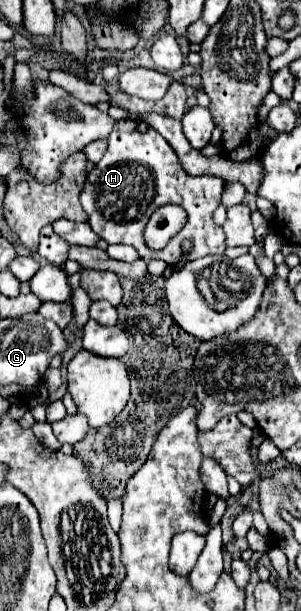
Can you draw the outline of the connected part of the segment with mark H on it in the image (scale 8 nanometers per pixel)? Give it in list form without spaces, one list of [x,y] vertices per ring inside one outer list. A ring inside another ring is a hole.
[[[121,119],[113,133],[109,135],[109,147],[103,155],[103,159],[87,173],[87,181],[81,189],[79,201],[83,211],[89,217],[89,225],[93,227],[95,233],[99,233],[101,239],[105,239],[107,243],[125,243],[125,245],[133,245],[135,249],[141,251],[141,259],[151,261],[151,259],[163,259],[169,265],[173,265],[181,253],[183,253],[183,241],[193,241],[189,259],[199,259],[205,257],[209,253],[215,255],[223,255],[225,251],[225,239],[223,239],[223,229],[219,225],[213,223],[211,215],[217,209],[217,205],[221,203],[221,193],[223,193],[225,181],[219,177],[189,177],[183,167],[179,167],[179,159],[175,155],[175,151],[171,149],[171,145],[159,135],[155,133],[145,121],[133,121],[133,119]],[[163,205],[181,205],[187,213],[187,223],[185,227],[167,243],[167,247],[153,251],[147,247],[143,237],[144,229],[147,227],[149,217],[153,215],[153,211],[157,211]]]

